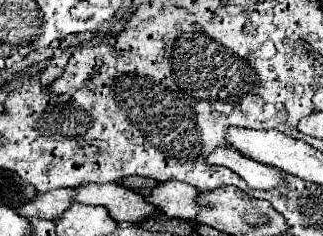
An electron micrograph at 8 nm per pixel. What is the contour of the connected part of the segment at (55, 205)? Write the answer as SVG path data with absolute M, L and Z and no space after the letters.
M61 188L61 190L51 190L45 194L39 194L33 202L27 202L25 206L21 206L17 212L25 218L59 218L63 216L63 212L75 202L75 188Z

